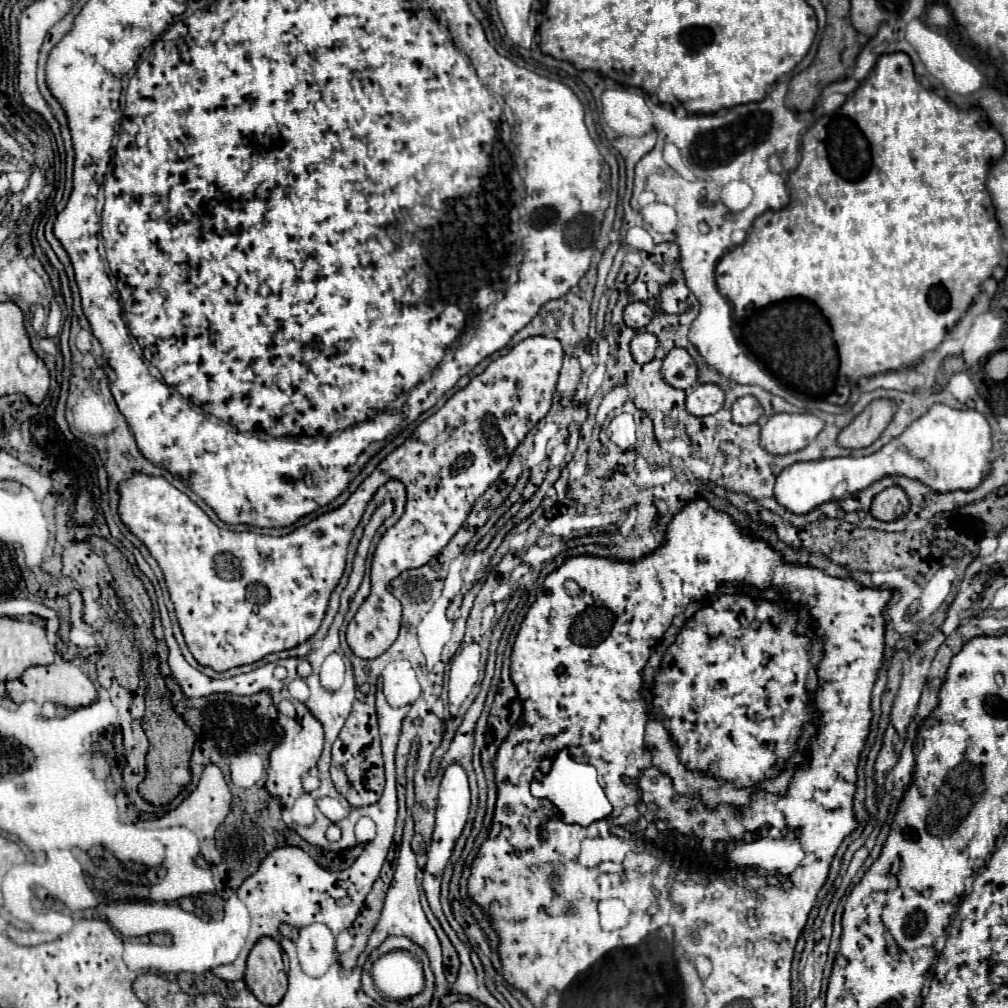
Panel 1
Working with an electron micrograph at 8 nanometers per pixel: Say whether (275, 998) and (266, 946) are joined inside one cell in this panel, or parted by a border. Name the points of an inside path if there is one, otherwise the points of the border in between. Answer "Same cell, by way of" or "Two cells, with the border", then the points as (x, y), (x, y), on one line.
Same cell, by way of (267, 973)

